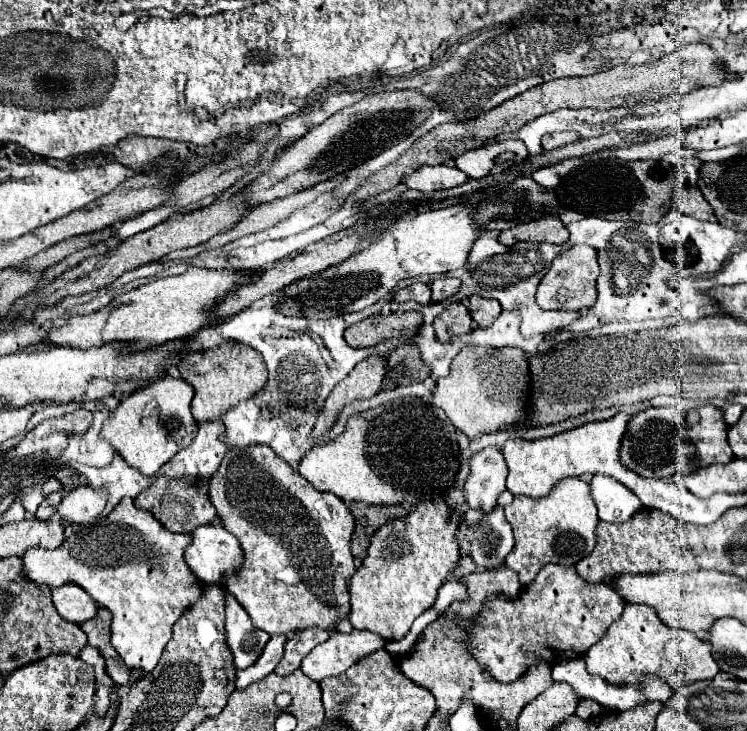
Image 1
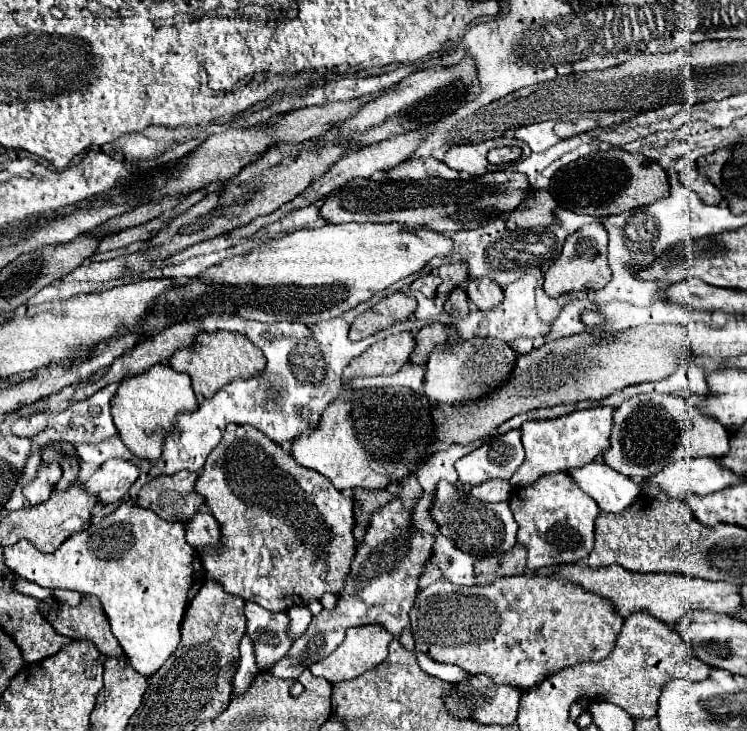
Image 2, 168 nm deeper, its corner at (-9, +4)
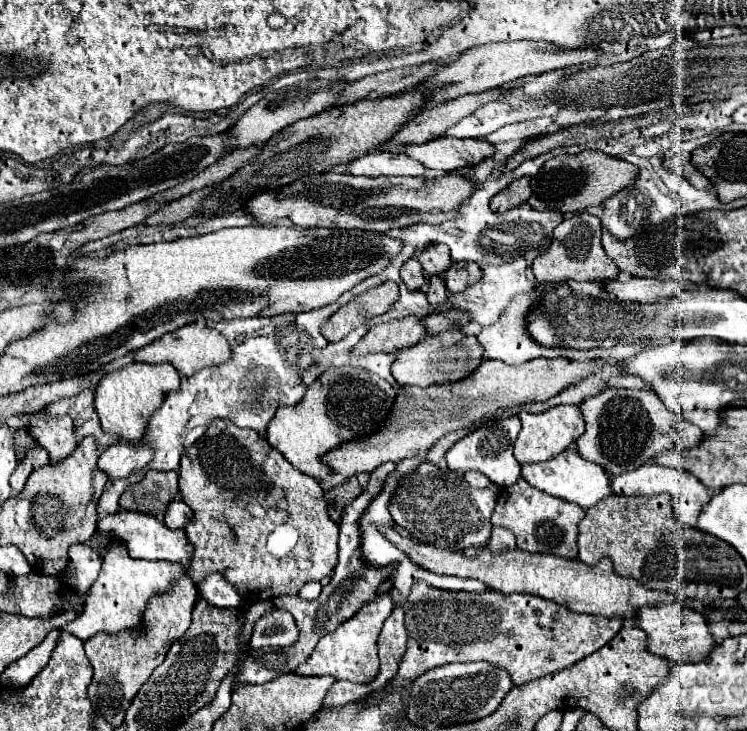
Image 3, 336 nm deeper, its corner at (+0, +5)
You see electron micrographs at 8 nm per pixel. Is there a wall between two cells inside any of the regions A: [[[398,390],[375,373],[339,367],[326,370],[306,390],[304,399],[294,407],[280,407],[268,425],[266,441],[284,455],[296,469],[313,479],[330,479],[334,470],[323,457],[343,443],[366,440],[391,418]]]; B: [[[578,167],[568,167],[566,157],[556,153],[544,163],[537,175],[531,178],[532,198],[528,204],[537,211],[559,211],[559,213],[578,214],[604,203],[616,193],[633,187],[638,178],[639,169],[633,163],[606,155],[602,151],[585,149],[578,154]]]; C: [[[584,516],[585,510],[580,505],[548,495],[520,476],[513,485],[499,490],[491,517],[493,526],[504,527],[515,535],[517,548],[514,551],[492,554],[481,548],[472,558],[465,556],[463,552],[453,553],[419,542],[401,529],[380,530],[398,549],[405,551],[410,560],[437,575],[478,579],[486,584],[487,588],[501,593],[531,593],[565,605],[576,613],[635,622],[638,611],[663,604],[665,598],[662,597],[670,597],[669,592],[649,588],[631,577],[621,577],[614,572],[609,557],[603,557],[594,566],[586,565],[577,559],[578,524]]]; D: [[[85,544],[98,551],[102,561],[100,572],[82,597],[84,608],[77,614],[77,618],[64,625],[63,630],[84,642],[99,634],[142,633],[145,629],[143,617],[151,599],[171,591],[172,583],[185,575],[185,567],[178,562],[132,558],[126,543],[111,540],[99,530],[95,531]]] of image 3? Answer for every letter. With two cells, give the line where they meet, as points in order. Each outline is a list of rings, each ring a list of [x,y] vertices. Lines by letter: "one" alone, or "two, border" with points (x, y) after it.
A: one
B: one
C: two, border (516, 548), (529, 553), (549, 553), (566, 558), (576, 558)
D: one

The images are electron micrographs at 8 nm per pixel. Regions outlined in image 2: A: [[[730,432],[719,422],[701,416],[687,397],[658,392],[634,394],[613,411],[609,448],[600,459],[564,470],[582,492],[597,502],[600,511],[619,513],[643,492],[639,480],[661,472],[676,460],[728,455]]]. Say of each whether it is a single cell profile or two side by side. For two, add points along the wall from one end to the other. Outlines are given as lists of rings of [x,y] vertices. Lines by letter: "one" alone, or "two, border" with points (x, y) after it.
A: two, border (599, 459), (621, 474), (635, 477), (638, 480)

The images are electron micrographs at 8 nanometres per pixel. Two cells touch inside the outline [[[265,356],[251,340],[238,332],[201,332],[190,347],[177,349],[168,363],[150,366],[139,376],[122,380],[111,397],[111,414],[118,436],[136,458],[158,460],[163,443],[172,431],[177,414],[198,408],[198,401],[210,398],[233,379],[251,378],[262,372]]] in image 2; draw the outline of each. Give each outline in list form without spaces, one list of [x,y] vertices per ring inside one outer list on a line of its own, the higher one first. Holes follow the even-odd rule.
[[[218,330],[217,332],[201,332],[195,336],[194,344],[190,347],[177,349],[168,363],[171,368],[184,372],[191,378],[192,388],[200,401],[203,398],[210,398],[233,379],[246,379],[260,374],[266,361],[261,349],[253,345],[251,340],[243,334]]]
[[[169,363],[154,364],[139,376],[122,380],[110,402],[113,423],[121,441],[136,458],[149,461],[157,461],[161,457],[163,443],[169,431],[172,431],[177,414],[198,408],[191,378],[171,368]]]

